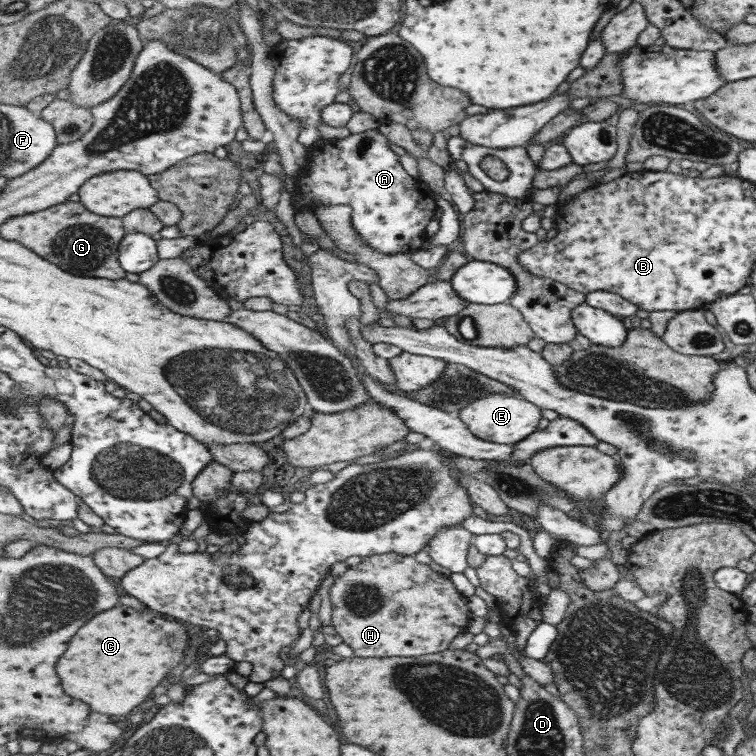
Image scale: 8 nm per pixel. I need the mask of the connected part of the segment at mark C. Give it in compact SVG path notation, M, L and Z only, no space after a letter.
M118 604L116 608L109 612L101 612L95 616L77 636L73 638L73 644L69 644L69 652L61 658L61 664L57 664L57 672L65 684L65 692L69 696L85 700L91 704L95 712L109 714L109 716L123 716L133 712L137 706L147 702L147 698L153 694L153 690L161 684L161 680L171 672L171 668L177 666L177 672L181 669L181 658L183 658L183 648L190 644L195 644L195 638L201 632L190 623L176 620L169 622L163 620L160 614L155 611L145 609L143 614L131 606Z

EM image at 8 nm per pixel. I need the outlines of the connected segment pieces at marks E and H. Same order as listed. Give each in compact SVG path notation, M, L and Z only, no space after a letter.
M493 393L481 400L475 400L469 406L461 409L458 415L479 438L499 444L516 444L539 430L539 422L543 420L541 409L539 406L532 404L531 401L525 401L521 396L511 395L509 393Z
M387 552L387 554L384 555L363 557L359 564L347 567L341 576L335 576L333 585L329 589L329 594L332 604L332 626L342 637L344 643L353 648L355 656L363 658L410 657L443 652L451 646L451 642L453 642L459 634L467 631L469 620L474 618L473 612L469 610L468 598L457 588L455 582L453 582L450 577L445 577L445 575L435 572L428 564L417 562L414 556L397 554L397 552Z

